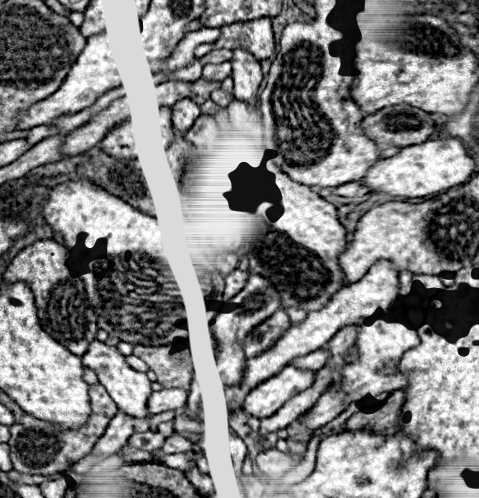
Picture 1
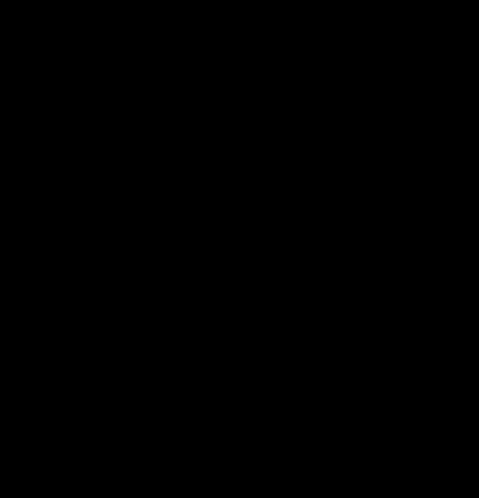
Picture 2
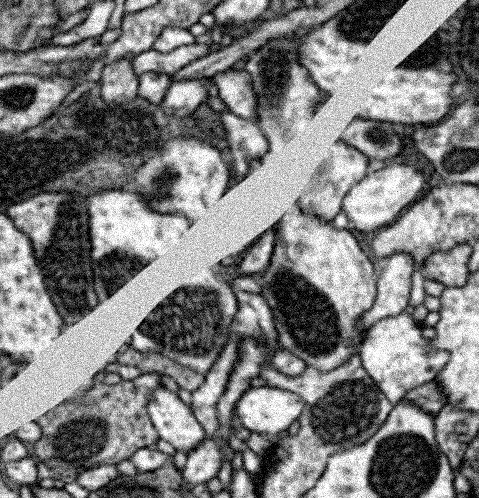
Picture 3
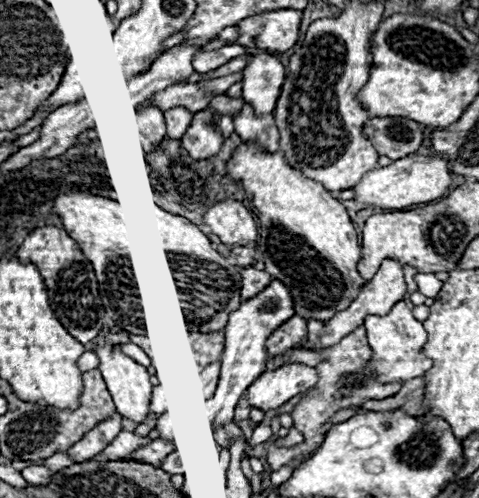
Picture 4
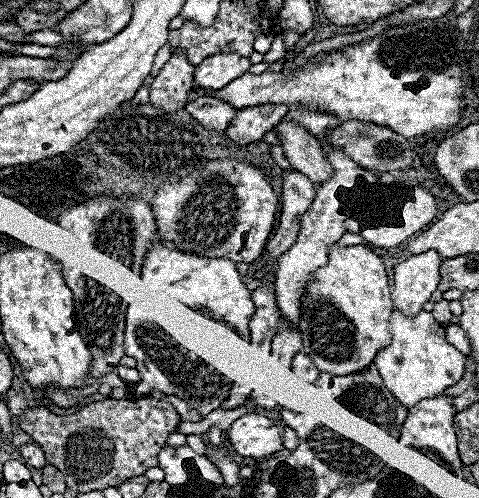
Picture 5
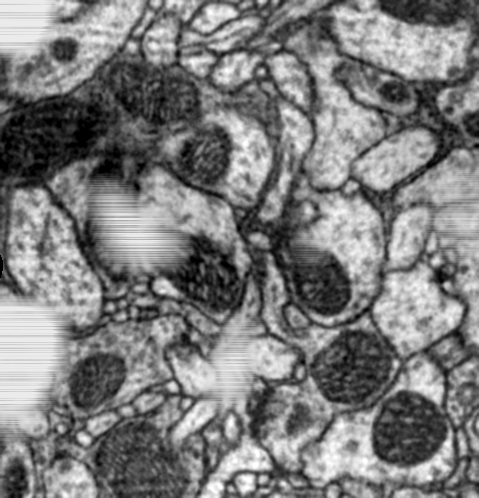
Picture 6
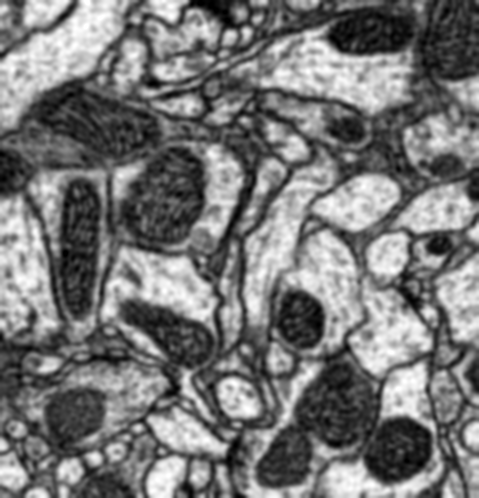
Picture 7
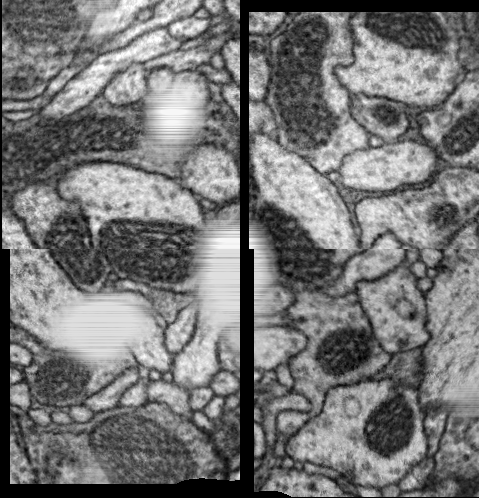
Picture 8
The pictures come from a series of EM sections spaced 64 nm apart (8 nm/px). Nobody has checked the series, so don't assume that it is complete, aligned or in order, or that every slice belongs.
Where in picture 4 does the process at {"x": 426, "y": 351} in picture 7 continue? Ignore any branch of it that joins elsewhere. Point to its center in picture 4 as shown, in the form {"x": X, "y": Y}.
{"x": 396, "y": 339}

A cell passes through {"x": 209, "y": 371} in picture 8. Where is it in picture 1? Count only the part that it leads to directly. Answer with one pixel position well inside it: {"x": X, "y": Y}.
{"x": 258, "y": 299}

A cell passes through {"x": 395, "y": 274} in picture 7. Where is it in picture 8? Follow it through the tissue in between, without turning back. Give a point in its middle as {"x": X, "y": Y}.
{"x": 385, "y": 251}

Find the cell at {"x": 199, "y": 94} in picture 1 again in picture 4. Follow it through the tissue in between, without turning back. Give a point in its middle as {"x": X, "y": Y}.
{"x": 219, "y": 87}

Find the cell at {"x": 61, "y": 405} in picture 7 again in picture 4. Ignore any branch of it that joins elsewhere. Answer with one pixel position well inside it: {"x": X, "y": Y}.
{"x": 28, "y": 432}

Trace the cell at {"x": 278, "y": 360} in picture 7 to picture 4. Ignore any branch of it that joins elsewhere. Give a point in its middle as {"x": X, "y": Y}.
{"x": 289, "y": 334}

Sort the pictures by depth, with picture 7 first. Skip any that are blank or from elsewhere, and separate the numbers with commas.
7, 5, 6, 3, 8, 4, 1

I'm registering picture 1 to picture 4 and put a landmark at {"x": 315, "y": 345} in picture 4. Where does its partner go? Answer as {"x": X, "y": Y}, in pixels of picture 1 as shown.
{"x": 300, "y": 345}

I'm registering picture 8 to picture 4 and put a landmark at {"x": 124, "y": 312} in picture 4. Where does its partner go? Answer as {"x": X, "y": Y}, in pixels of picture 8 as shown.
{"x": 128, "y": 261}

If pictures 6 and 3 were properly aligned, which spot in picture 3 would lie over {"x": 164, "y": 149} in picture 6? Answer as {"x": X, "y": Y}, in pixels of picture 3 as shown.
{"x": 123, "y": 178}

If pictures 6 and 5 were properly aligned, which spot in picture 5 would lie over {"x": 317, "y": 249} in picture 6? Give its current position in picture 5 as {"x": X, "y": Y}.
{"x": 324, "y": 288}

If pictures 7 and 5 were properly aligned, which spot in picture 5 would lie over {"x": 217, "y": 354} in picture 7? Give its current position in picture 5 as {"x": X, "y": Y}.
{"x": 233, "y": 394}

